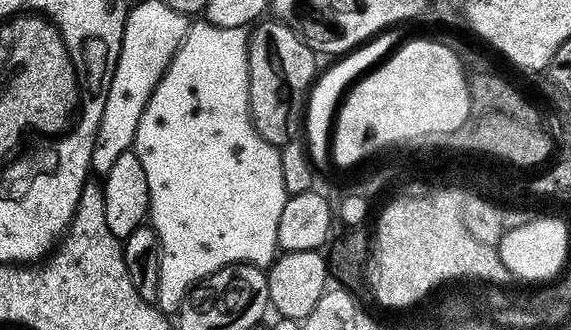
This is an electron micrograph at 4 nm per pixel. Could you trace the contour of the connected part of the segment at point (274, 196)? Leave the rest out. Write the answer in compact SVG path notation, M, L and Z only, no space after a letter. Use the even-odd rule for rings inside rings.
M206 22L192 23L187 29L183 45L177 50L170 66L167 67L167 73L163 75L161 82L149 98L148 105L141 114L140 125L137 126L133 150L137 158L141 158L141 166L145 170L145 182L149 182L149 198L151 199L149 223L159 236L161 246L161 278L159 279L157 307L164 314L178 313L179 305L187 295L189 286L198 284L209 274L230 264L256 264L258 268L266 269L275 263L276 255L280 251L277 242L277 222L281 222L281 210L285 210L285 202L289 193L285 190L285 178L281 175L280 149L274 144L265 142L265 138L257 134L255 124L251 120L253 93L249 86L248 47L247 28L222 28Z

